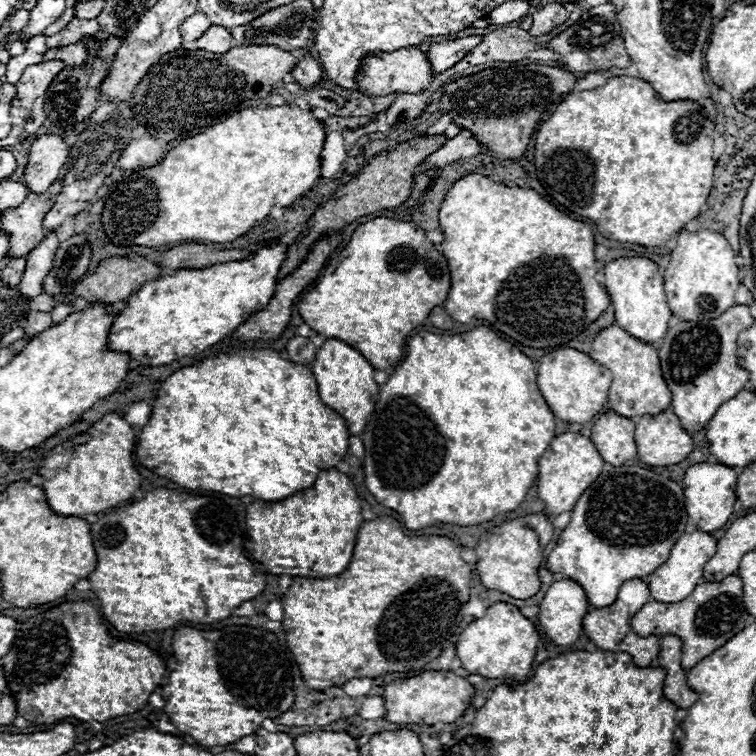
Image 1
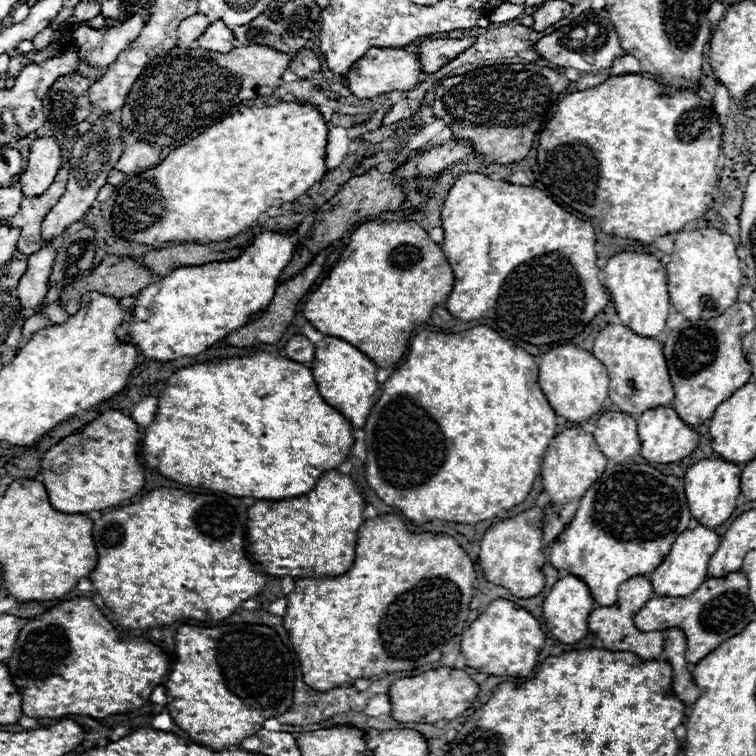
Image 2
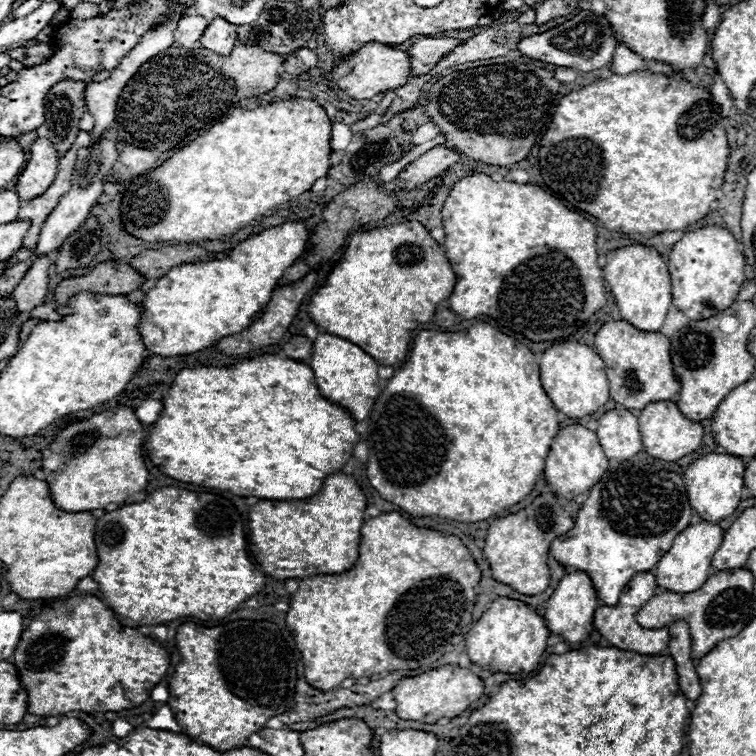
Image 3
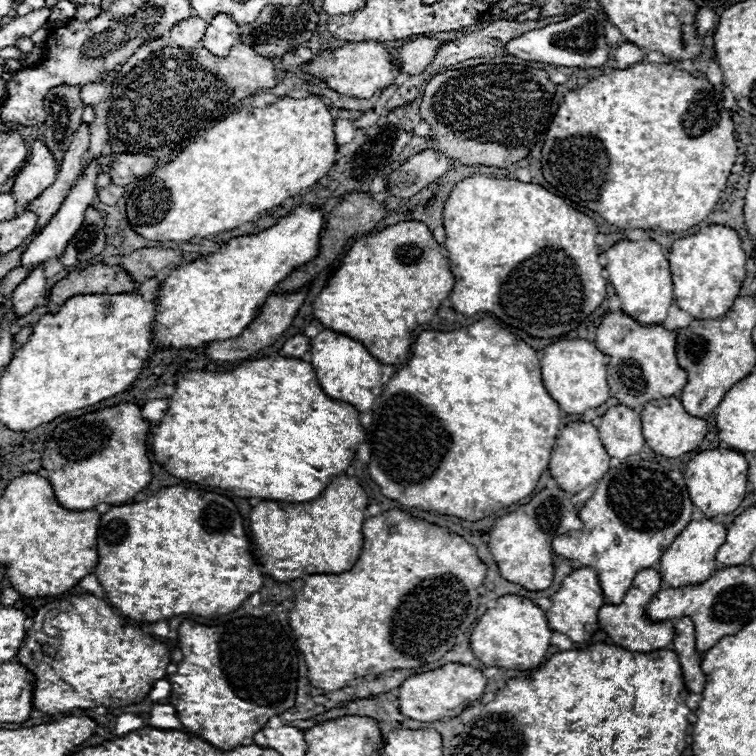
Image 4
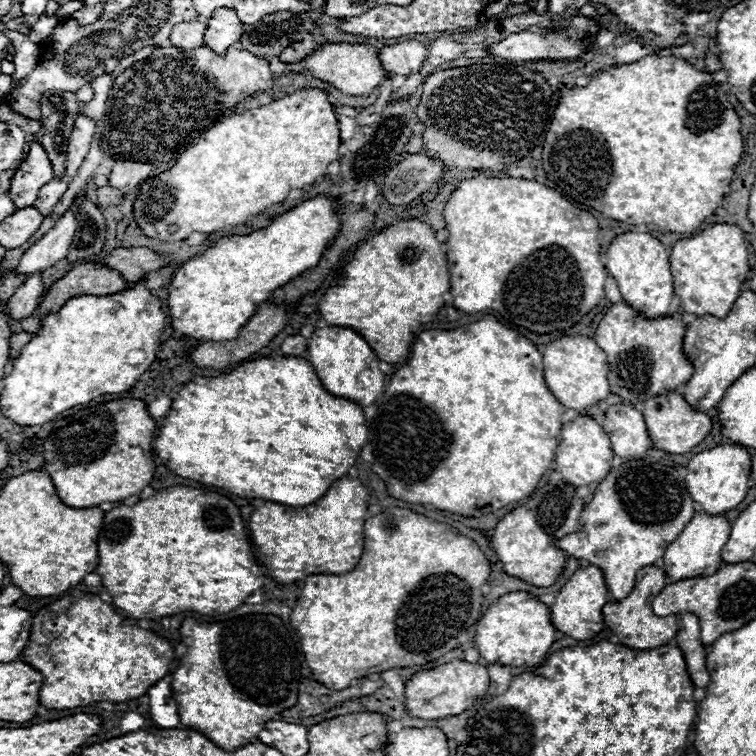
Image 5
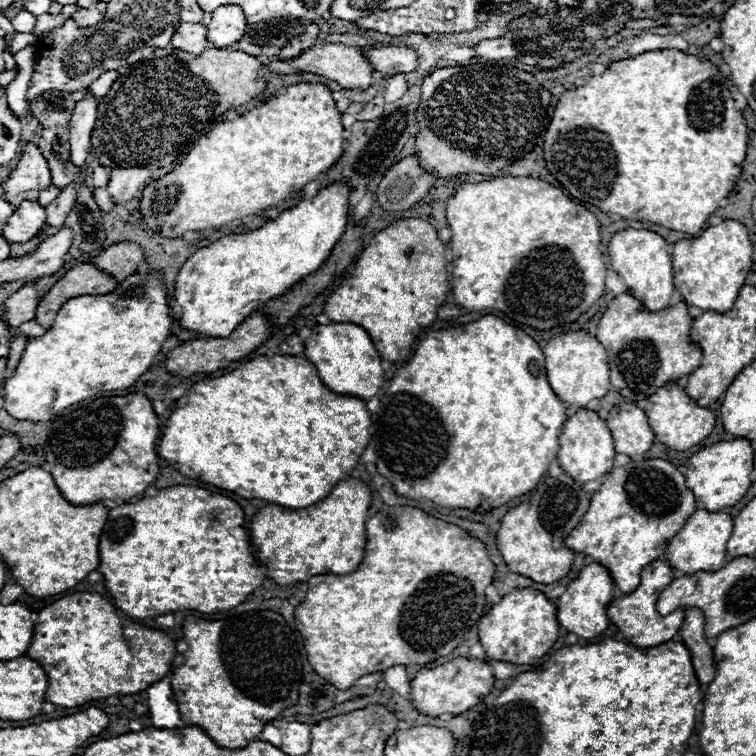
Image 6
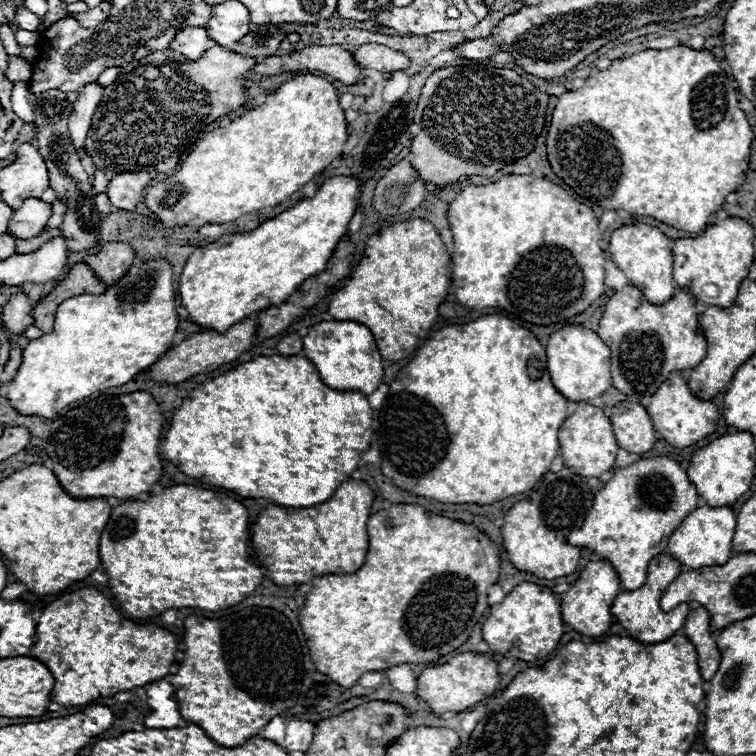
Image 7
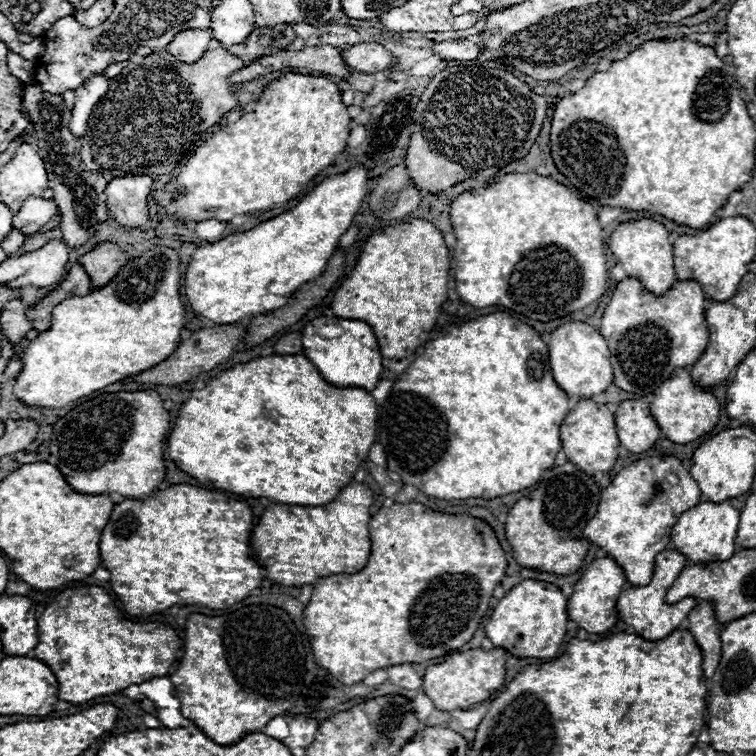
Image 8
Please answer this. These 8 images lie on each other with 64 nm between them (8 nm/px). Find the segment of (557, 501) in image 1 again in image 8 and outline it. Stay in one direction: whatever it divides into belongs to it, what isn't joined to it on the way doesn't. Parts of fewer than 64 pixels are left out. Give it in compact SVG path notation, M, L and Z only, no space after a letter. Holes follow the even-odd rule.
M580 400L578 406L566 416L566 420L560 426L560 440L566 458L588 474L608 472L616 464L620 442L616 438L616 424L612 416L614 414L608 412L604 404L596 404L592 400Z

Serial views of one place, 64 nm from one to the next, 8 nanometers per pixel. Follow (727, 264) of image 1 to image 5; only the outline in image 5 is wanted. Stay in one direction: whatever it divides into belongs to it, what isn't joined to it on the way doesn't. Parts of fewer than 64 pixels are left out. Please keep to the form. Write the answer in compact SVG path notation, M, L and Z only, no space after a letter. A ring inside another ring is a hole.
M716 224L692 238L678 240L670 250L670 266L674 276L674 294L680 298L684 312L724 318L740 296L740 286L750 270L744 232L730 224Z

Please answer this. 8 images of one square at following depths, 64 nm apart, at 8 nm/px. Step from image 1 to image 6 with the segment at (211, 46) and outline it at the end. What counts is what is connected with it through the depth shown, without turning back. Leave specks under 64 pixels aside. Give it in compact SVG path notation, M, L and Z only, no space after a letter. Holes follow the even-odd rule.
M220 6L210 14L206 40L214 48L228 48L246 32L246 18L238 6Z

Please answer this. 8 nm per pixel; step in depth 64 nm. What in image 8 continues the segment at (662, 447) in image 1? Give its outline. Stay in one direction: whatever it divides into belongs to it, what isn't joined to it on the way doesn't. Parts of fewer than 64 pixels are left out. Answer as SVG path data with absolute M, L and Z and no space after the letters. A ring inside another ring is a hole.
M678 368L654 392L654 398L650 402L650 412L652 412L658 428L670 442L688 444L688 442L694 442L696 438L700 438L702 434L710 432L716 426L718 416L720 416L720 404L712 396L712 392L706 392L692 382L690 372L686 368Z

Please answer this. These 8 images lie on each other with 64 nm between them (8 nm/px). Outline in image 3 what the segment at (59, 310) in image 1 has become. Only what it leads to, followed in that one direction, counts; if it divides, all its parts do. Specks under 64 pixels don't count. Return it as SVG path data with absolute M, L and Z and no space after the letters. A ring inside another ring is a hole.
M42 304L30 312L30 318L44 318L44 320L60 320L62 316L52 304Z

